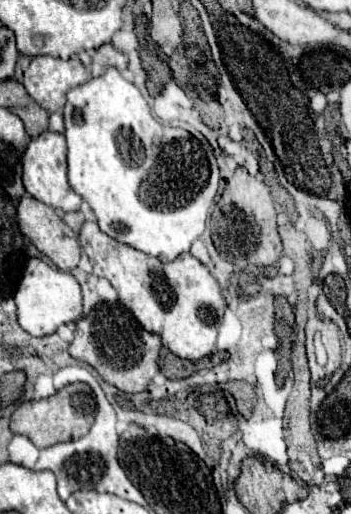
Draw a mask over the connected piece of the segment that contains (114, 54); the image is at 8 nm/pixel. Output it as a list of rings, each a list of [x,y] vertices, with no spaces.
[[[105,44],[93,52],[93,76],[101,76],[109,66],[115,66],[119,72],[123,72],[127,68],[127,62],[129,60],[123,52],[115,50],[111,44]]]

